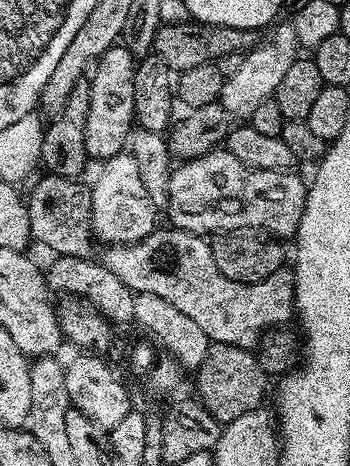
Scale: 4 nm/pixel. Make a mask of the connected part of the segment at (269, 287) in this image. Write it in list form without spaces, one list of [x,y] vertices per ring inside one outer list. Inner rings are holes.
[[[171,225],[165,228],[165,231],[151,231],[137,243],[105,246],[102,256],[104,267],[110,269],[110,273],[115,273],[135,294],[155,293],[157,297],[170,301],[170,305],[175,305],[181,313],[186,313],[186,317],[191,317],[212,343],[252,349],[259,344],[264,332],[272,330],[273,327],[284,327],[291,319],[293,322],[297,314],[296,273],[291,266],[279,267],[274,273],[270,273],[270,277],[257,283],[230,281],[230,277],[226,277],[226,273],[222,273],[222,269],[218,269],[217,263],[214,262],[212,244],[205,236],[195,235],[192,231],[180,231]]]

